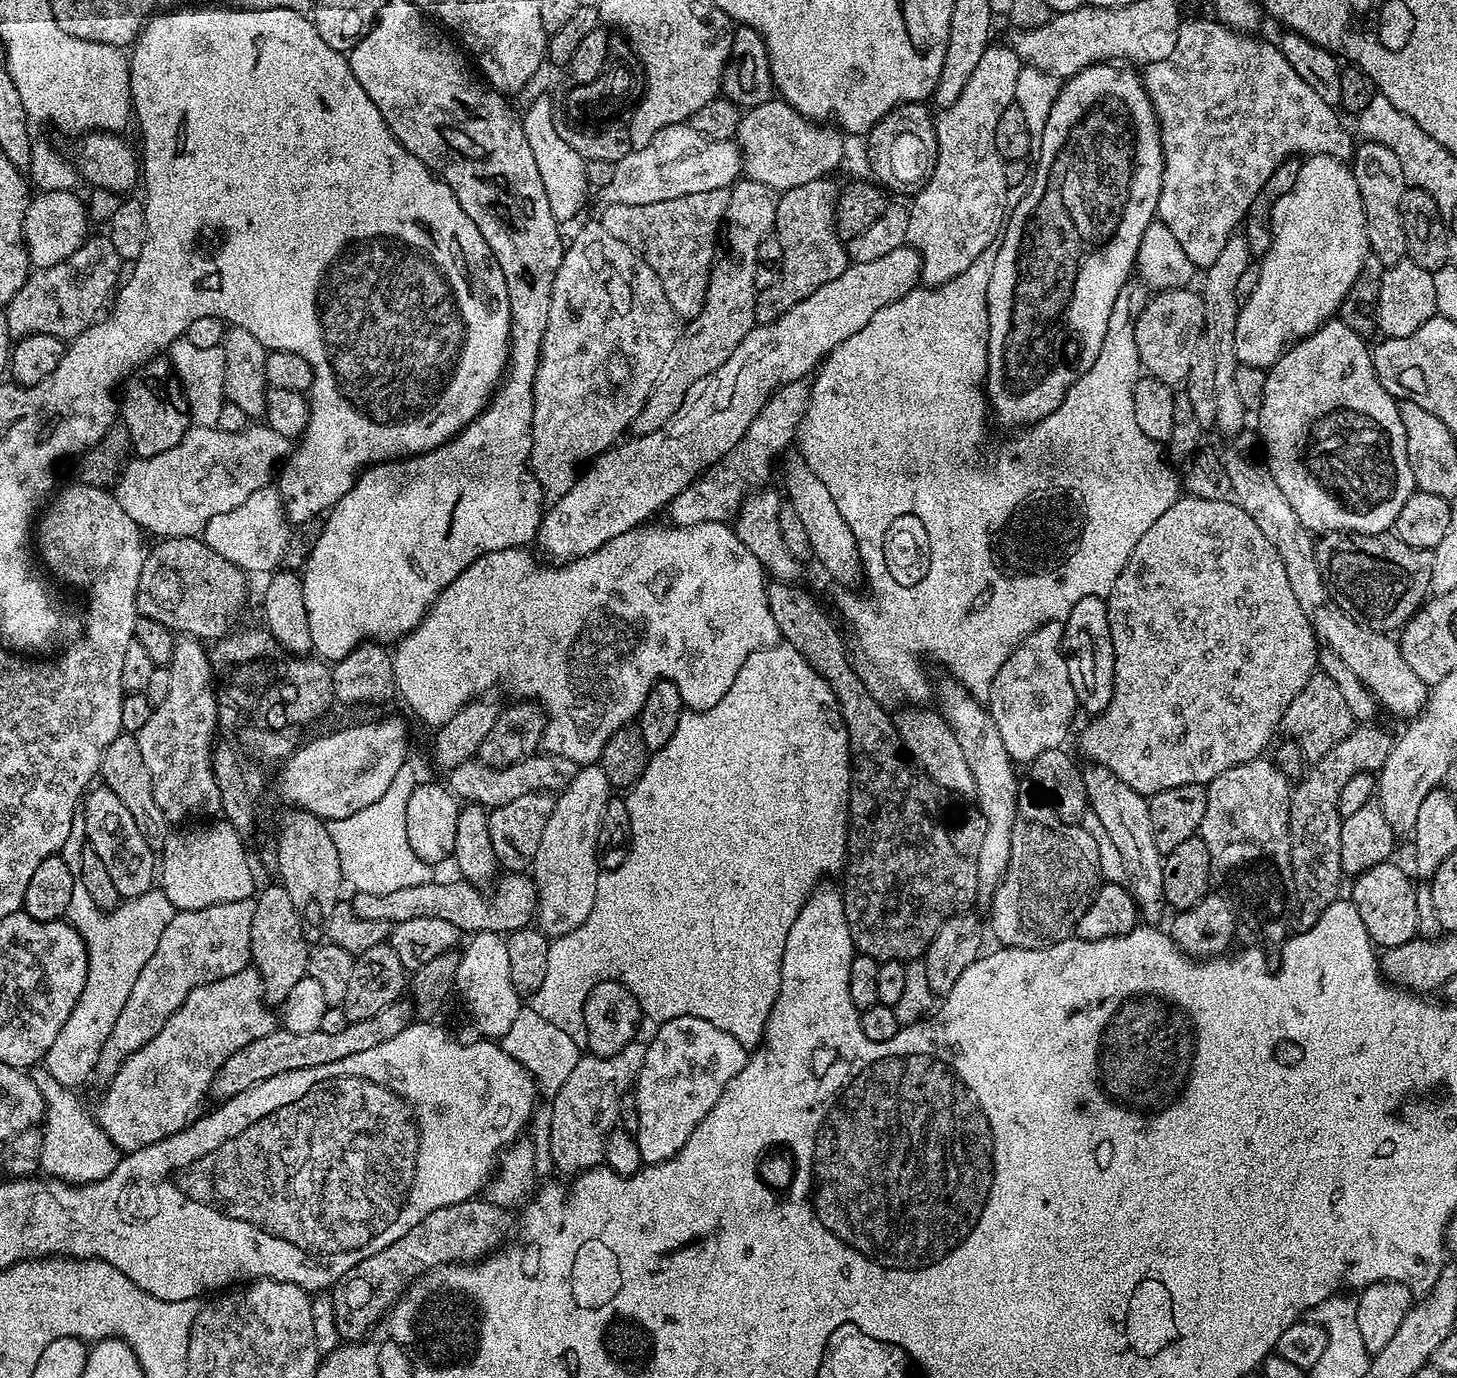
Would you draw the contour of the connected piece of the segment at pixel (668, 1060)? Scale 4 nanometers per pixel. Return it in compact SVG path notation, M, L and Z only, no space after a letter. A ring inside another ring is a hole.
M674 1018L663 1021L657 1028L660 1029L657 1030L656 1037L647 1041L646 1062L634 1085L638 1100L638 1128L634 1135L640 1159L645 1165L670 1160L682 1150L682 1146L686 1146L698 1122L702 1122L702 1118L714 1110L718 1098L722 1098L725 1086L744 1069L750 1055L749 1049L740 1044L738 1038L730 1038L726 1030L718 1030L718 1026L702 1018Z

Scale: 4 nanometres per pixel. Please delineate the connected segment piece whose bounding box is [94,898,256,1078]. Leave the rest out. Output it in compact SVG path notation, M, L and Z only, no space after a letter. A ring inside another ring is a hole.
M252 898L224 901L204 909L177 911L176 916L170 918L170 926L162 930L158 950L154 950L154 958L142 966L142 974L138 974L138 982L134 982L134 990L130 990L130 998L126 998L126 1006L122 1006L122 1014L118 1015L118 1022L102 1046L94 1071L97 1077L111 1078L126 1057L146 1046L146 1042L166 1026L168 1019L198 986L249 967L252 959L250 922L254 922L255 905Z

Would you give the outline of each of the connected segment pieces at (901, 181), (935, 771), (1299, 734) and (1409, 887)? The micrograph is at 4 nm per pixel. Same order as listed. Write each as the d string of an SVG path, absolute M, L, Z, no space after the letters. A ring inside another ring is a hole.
M927 103L900 104L890 110L866 134L868 140L868 168L871 175L885 189L901 192L904 198L911 198L921 192L934 174L938 162L938 138L936 120Z
M912 708L898 716L898 727L903 751L921 769L927 771L928 777L936 783L937 788L945 793L957 792L960 796L975 797L976 783L974 774L970 774L970 766L966 766L966 754L962 754L962 746L958 746L954 730L945 722L939 711Z
M1322 670L1313 674L1310 682L1306 682L1306 686L1298 694L1298 698L1290 702L1282 725L1283 731L1286 730L1293 736L1289 737L1300 749L1301 757L1308 762L1320 760L1322 754L1338 746L1338 742L1342 742L1342 738L1346 738L1346 734L1350 734L1353 727L1354 721L1350 714L1350 706L1346 706L1334 678L1330 678Z
M1393 862L1370 866L1351 881L1350 899L1366 926L1366 934L1377 949L1387 950L1402 946L1418 936L1418 902L1413 877L1403 872ZM1412 879L1412 880L1411 880Z

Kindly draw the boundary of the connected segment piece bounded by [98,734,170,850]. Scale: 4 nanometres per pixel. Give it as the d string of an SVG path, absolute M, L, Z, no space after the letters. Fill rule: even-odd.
M121 734L114 738L114 742L110 742L100 763L98 776L103 787L114 790L114 794L118 794L118 798L122 798L126 810L130 810L130 814L134 814L134 823L148 839L149 846L153 850L163 849L170 833L170 822L166 818L166 814L162 814L162 806L158 806L158 802L154 802L154 782L150 778L150 770L142 758L142 750L138 746L135 735Z

